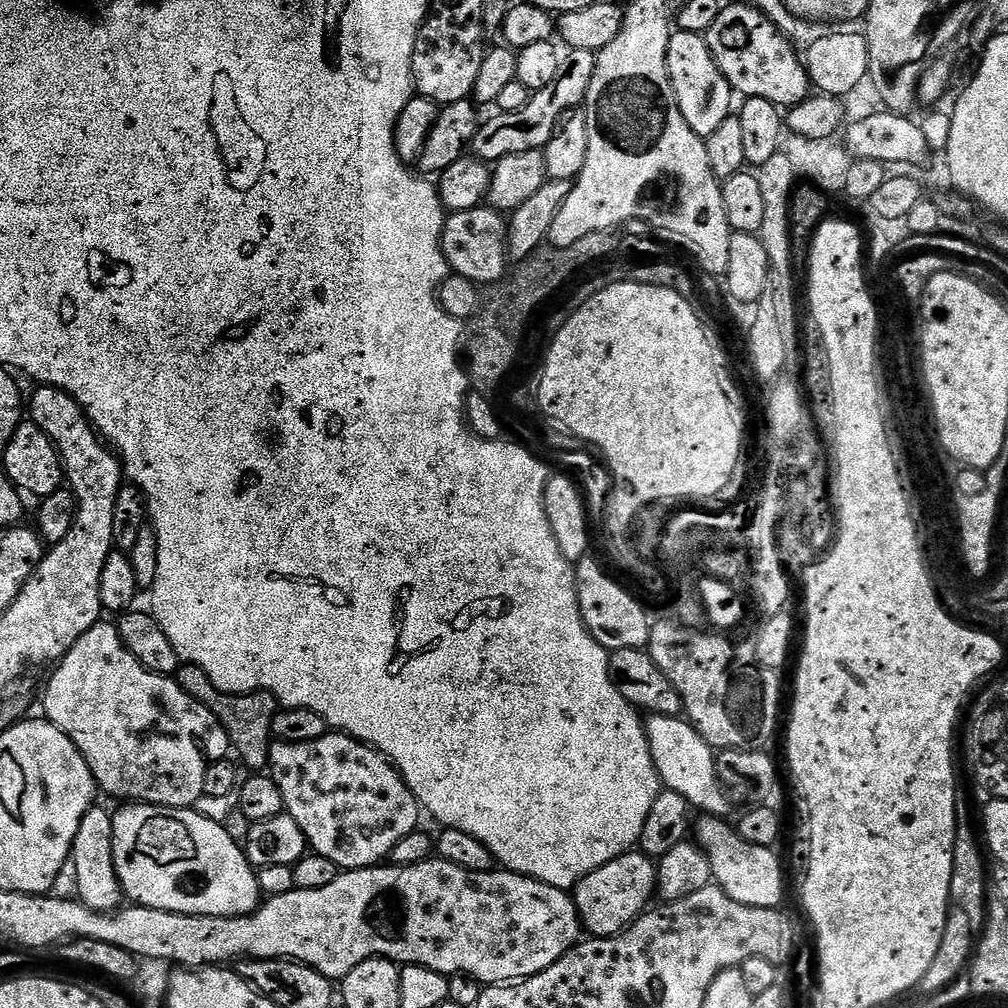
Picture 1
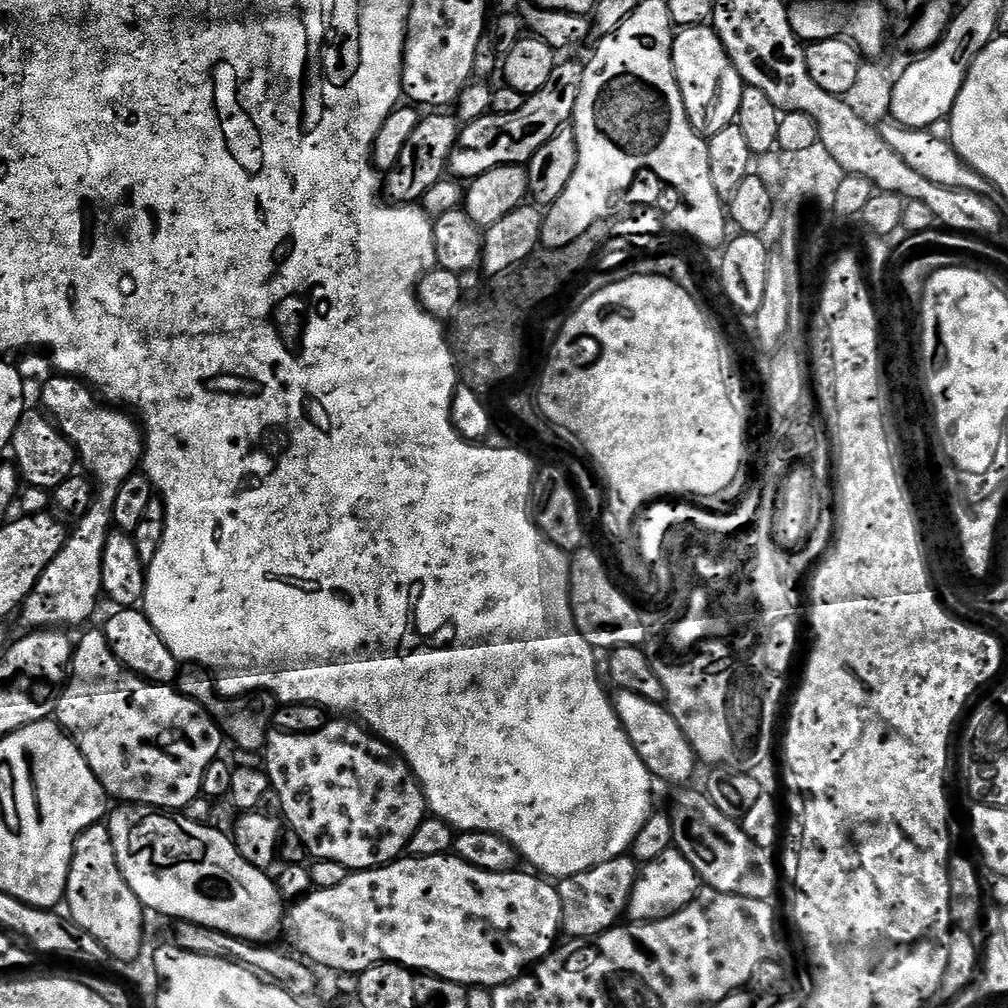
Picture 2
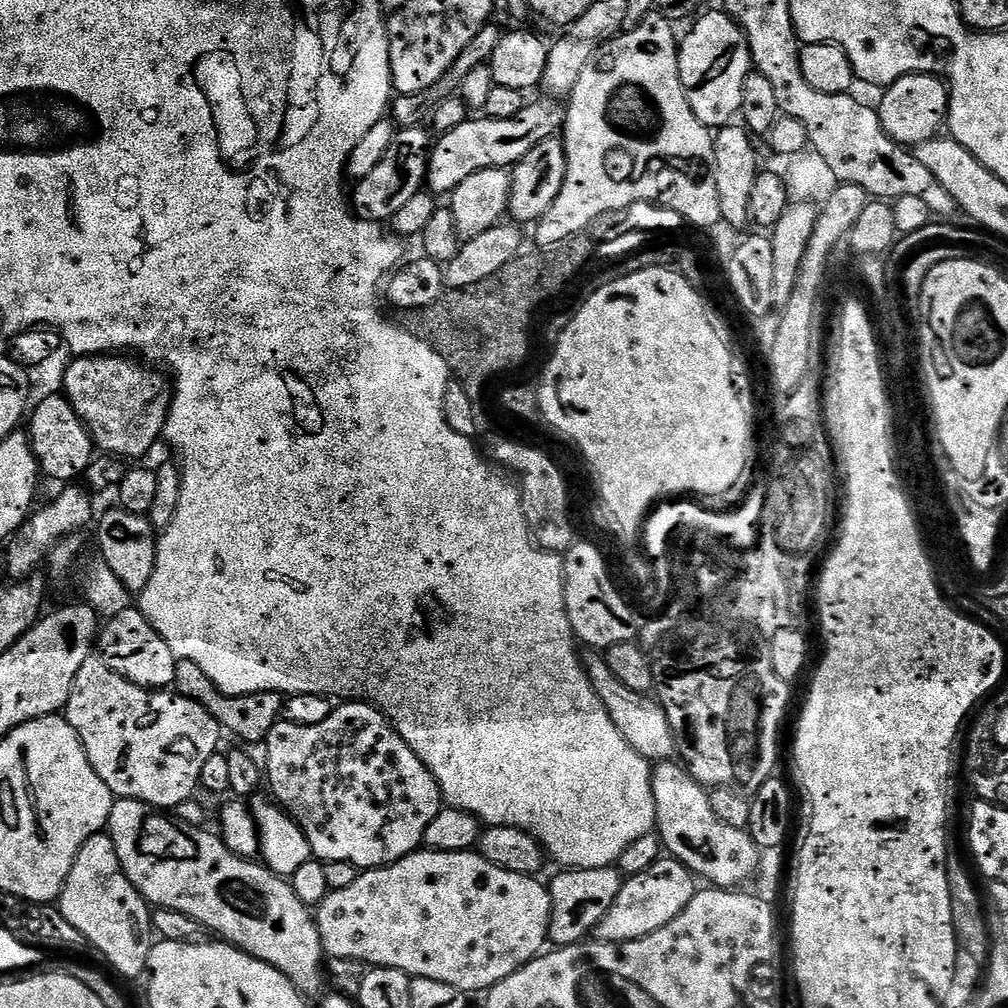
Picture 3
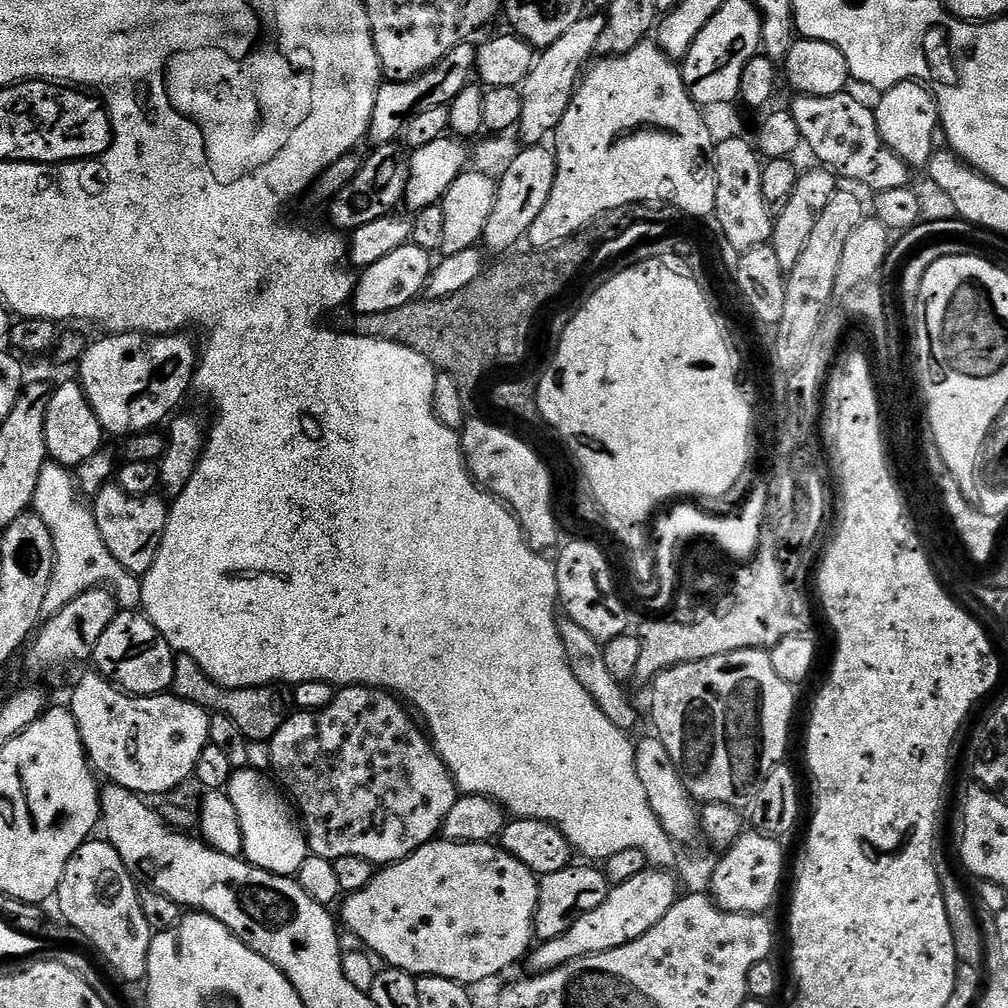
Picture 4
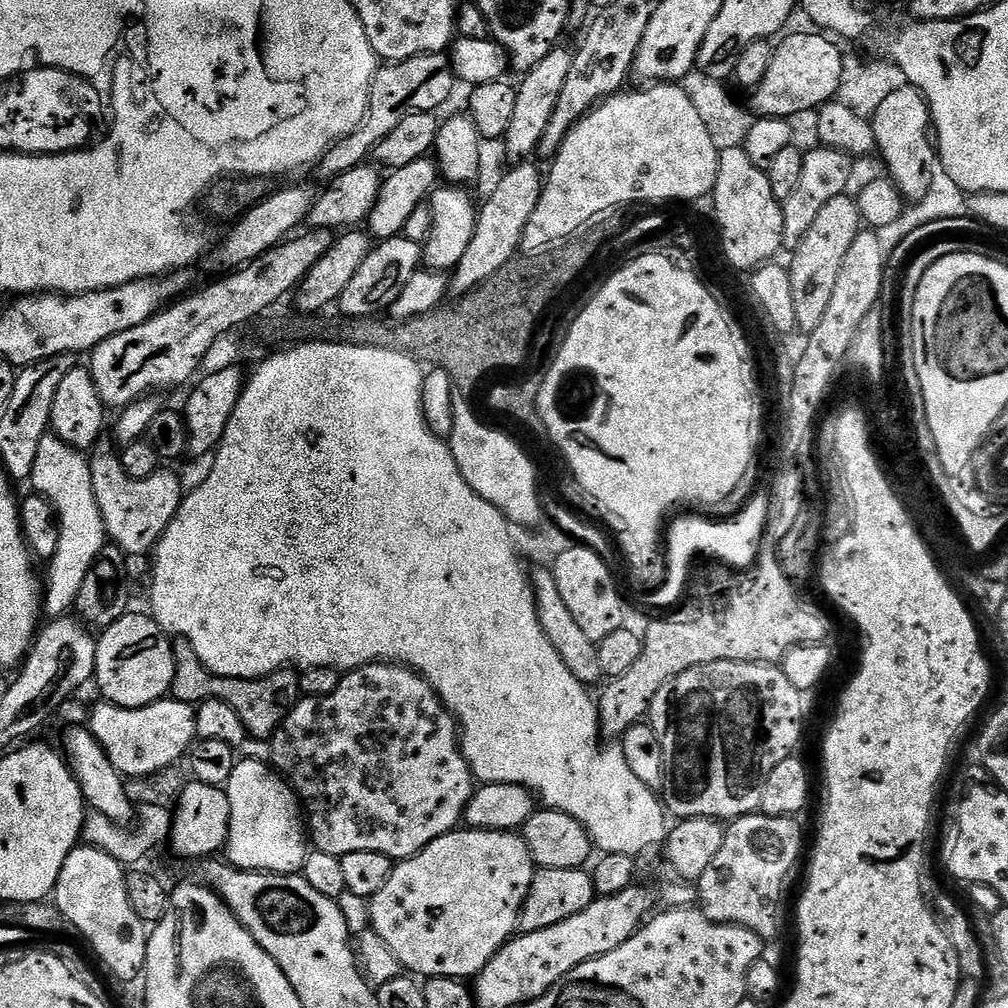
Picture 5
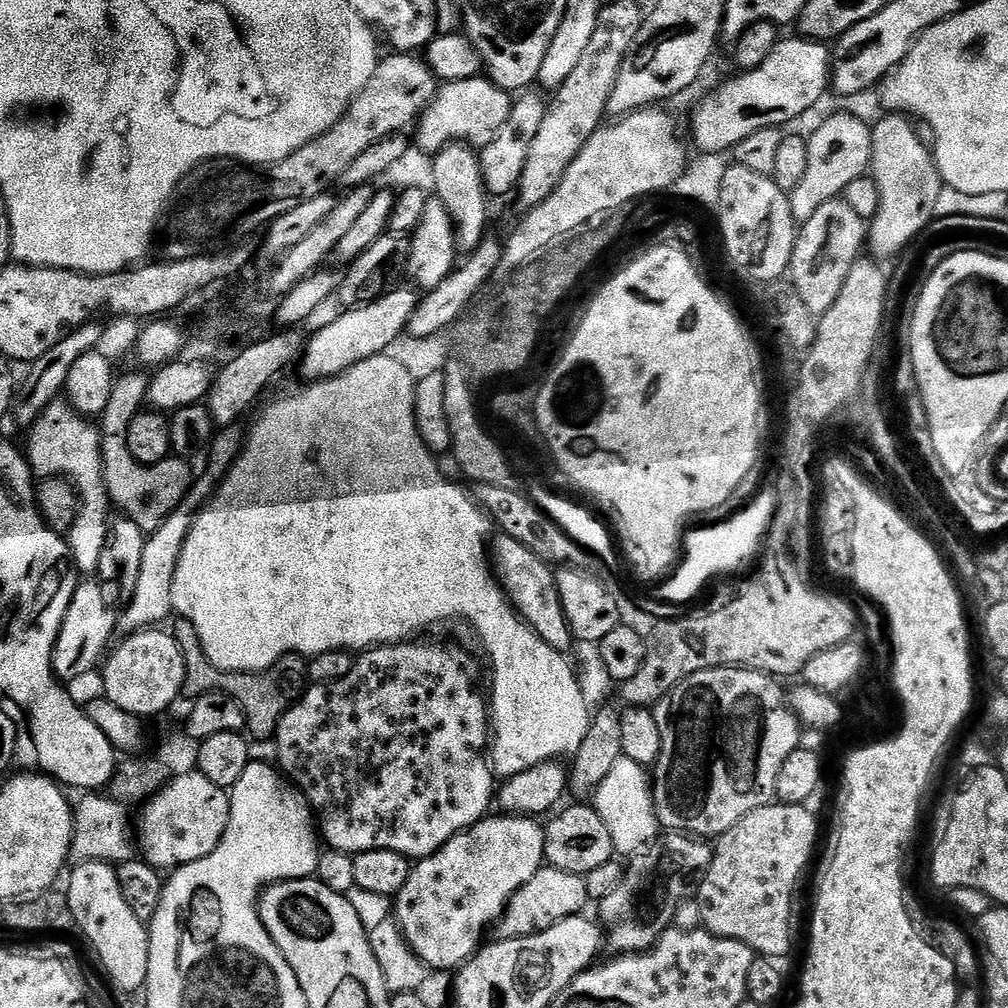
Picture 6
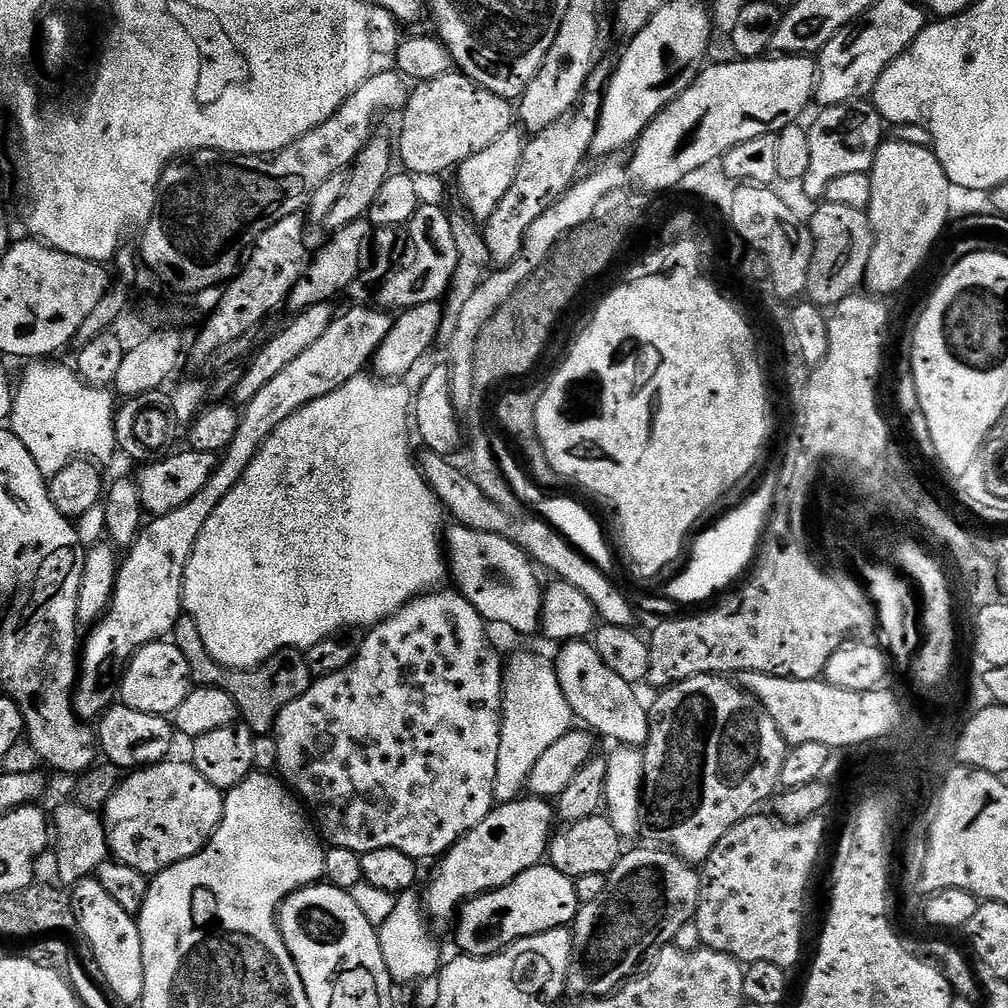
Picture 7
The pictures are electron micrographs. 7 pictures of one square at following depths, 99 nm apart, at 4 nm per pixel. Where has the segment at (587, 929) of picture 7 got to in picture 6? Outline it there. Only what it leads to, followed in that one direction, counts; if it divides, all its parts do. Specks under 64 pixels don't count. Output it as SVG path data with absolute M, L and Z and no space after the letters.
M668 834L665 836L668 837L664 841L661 839L645 848L644 851L635 853L627 861L622 882L618 882L618 887L610 895L598 901L598 908L600 908L598 920L606 929L606 944L607 947L609 944L613 948L613 953L635 954L648 951L667 928L673 927L676 919L676 905L689 895L688 879L695 872L703 874L708 871L714 851L711 843L700 838L693 838L688 834Z

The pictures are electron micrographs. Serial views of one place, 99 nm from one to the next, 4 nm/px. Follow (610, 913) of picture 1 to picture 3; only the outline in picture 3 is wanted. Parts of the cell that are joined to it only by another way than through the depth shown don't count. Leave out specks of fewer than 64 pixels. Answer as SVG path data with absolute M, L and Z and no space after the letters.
M619 867L610 868L570 868L557 871L552 884L547 885L550 894L549 941L555 947L565 948L571 944L587 941L596 928L606 918L606 914L616 904L622 883Z

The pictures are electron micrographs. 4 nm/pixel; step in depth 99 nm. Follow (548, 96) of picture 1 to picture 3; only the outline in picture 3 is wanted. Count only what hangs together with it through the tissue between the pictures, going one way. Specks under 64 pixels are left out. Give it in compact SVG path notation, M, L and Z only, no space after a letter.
M543 98L537 104L529 103L512 120L490 120L487 118L469 118L462 126L454 126L454 130L443 133L433 143L428 157L427 191L433 194L450 194L470 174L487 168L511 169L538 142L547 136L557 135L564 126L565 105Z

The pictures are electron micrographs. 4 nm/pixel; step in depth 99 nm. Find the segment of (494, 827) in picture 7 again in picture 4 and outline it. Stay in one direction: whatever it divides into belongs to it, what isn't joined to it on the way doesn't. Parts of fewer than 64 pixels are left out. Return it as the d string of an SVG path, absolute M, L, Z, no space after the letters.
M437 838L431 844L423 844L418 851L412 852L406 859L399 860L396 864L381 867L377 871L376 877L370 882L370 886L351 893L343 901L343 904L345 903L344 909L338 912L338 916L343 927L354 933L369 953L379 955L387 967L401 968L403 972L409 972L411 976L417 978L437 976L438 978L450 978L454 982L465 986L473 986L472 984L480 984L483 980L494 979L499 972L506 971L511 964L516 964L523 956L525 959L529 955L534 944L534 933L536 931L536 907L538 906L539 889L536 873L531 872L526 866L522 866L522 862L518 862L518 858L514 858L495 843L459 844L453 840Z

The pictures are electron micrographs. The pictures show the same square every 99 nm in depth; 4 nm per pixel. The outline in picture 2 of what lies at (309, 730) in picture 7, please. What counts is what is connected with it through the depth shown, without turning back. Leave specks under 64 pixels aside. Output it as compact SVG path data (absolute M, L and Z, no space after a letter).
M332 718L322 730L314 730L314 734L290 734L289 732L271 731L268 734L268 745L262 753L262 767L268 774L268 782L274 796L280 799L279 811L290 829L291 835L297 836L304 843L304 851L313 861L325 860L326 862L342 862L352 872L365 872L371 868L381 868L405 855L410 838L414 838L414 830L422 826L422 822L429 815L428 799L424 796L424 788L404 757L392 745L368 731L363 724L352 718Z

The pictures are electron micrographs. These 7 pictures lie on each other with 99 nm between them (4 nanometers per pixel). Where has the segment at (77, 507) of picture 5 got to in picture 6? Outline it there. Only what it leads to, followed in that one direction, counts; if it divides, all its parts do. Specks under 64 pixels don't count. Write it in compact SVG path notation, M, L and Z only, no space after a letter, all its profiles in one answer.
M53 402L37 417L28 433L30 434L28 436L28 448L26 447L26 459L28 465L32 467L33 477L59 476L67 480L76 489L76 493L80 495L80 513L74 522L74 526L69 528L66 533L68 551L73 565L79 571L81 568L84 574L95 573L98 558L102 554L102 546L106 542L107 523L110 519L110 511L108 512L110 501L104 485L103 462L100 458L100 429L95 423L77 416L67 402Z

